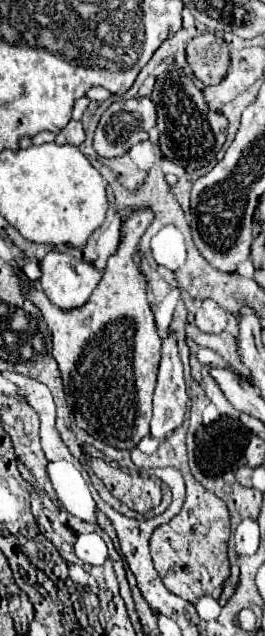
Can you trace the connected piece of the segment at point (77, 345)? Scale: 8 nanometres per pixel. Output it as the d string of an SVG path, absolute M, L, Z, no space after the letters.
M150 208L132 210L122 220L120 244L108 258L100 284L82 308L64 312L36 288L38 284L24 280L28 298L40 308L52 332L52 356L60 366L66 398L72 400L76 426L96 440L122 450L134 448L150 434L152 394L162 350L148 302L148 278L134 260L138 242L152 220L154 212Z

